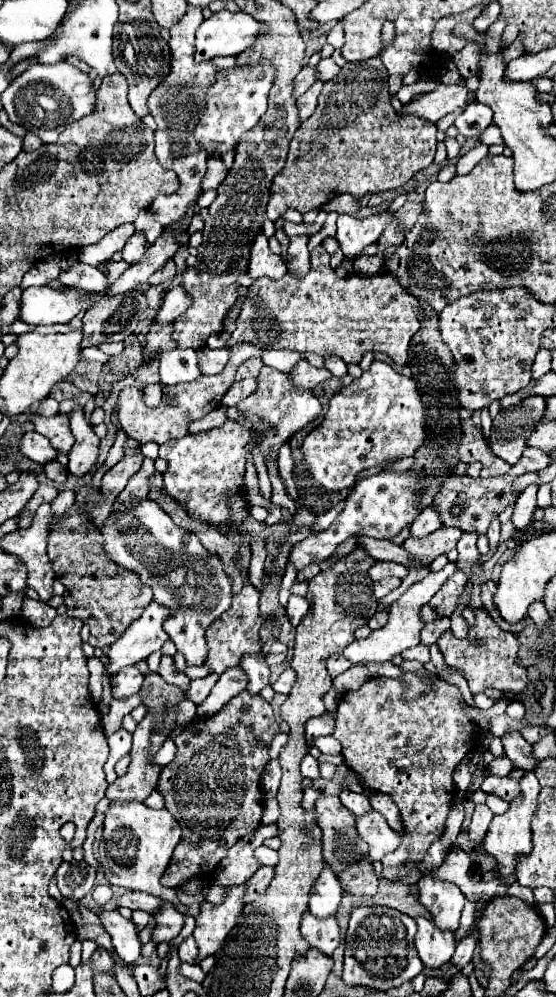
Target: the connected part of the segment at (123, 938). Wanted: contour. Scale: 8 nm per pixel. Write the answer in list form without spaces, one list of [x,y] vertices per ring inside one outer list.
[[[102,911],[98,913],[98,917],[102,927],[112,937],[116,953],[124,959],[124,963],[134,965],[140,959],[140,947],[142,947],[142,943],[138,941],[138,933],[134,929],[134,921],[124,919],[118,911]]]

